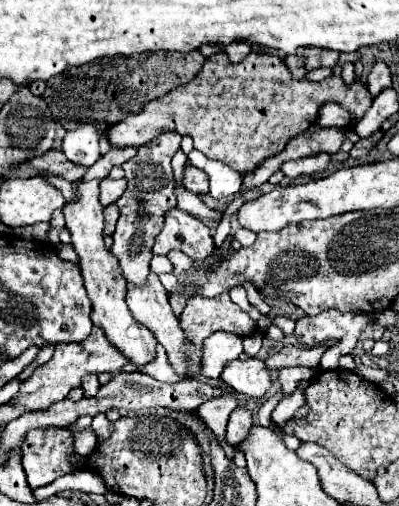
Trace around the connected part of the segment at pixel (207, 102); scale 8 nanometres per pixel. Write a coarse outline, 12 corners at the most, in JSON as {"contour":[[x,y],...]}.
{"contour":[[226,53],[106,131],[138,149],[162,131],[254,171],[318,119],[356,117],[366,87],[296,81],[276,55]]}

